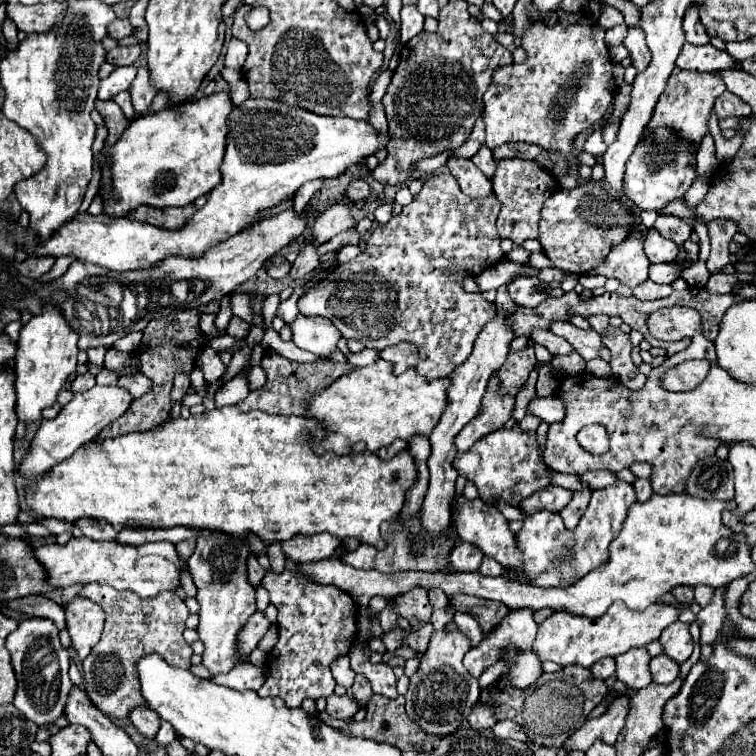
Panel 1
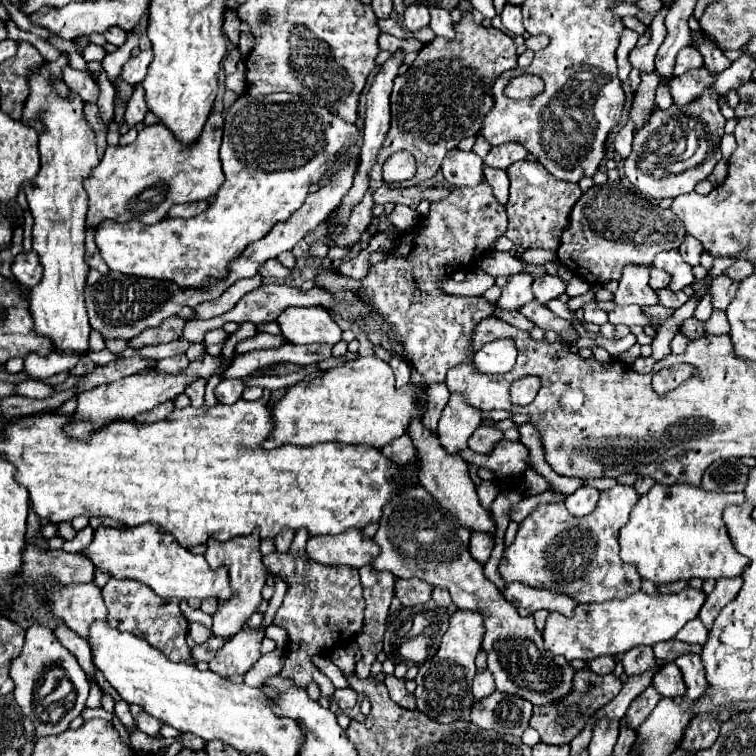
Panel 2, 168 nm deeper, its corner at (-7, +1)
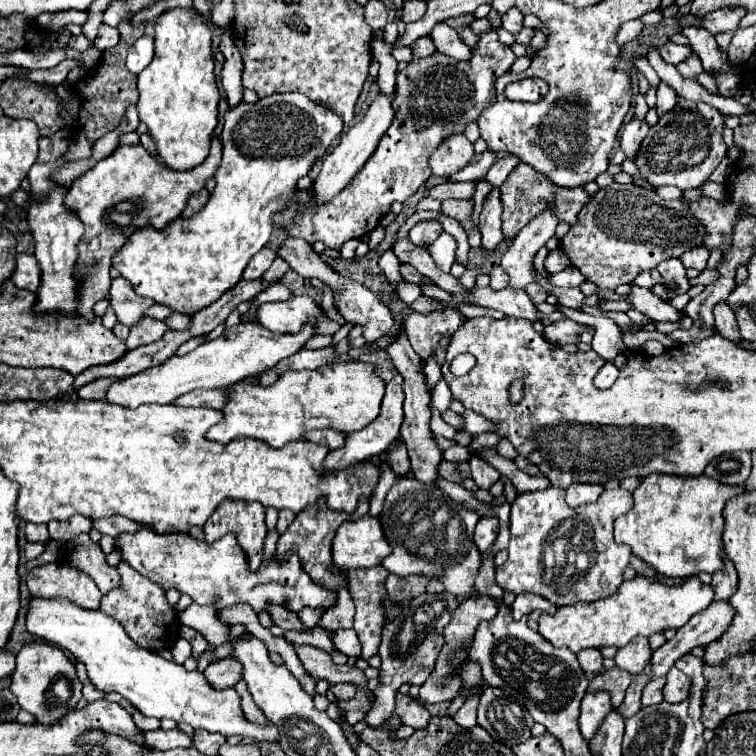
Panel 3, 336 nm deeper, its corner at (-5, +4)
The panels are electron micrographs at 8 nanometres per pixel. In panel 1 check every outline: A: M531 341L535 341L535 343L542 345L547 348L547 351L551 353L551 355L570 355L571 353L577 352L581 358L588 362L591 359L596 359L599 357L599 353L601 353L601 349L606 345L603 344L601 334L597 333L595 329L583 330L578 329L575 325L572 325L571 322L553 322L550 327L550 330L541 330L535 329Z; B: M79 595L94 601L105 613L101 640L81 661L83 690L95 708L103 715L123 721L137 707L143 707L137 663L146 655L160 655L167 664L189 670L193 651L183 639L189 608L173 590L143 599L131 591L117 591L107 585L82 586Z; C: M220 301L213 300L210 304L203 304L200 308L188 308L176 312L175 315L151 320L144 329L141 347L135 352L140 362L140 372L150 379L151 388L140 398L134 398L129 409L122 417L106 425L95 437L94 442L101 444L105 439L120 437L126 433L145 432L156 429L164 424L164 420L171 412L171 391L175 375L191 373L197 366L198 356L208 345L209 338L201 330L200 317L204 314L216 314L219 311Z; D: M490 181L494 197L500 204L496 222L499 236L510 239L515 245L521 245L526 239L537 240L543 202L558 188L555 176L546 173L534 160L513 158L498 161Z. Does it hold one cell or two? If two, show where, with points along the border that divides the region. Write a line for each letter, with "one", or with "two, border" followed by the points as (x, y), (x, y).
A: two, border (550, 329), (552, 332), (562, 336), (575, 351)
B: one
C: one
D: one

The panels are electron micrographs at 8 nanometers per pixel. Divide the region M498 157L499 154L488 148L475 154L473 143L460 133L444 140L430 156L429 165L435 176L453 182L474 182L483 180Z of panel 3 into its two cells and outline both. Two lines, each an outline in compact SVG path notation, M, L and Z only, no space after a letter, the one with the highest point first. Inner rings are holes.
M463 133L448 137L443 145L432 153L429 165L432 174L449 180L455 173L467 168L475 157L473 143L467 141Z
M486 148L485 151L475 154L472 158L471 164L467 168L451 176L449 181L453 182L474 182L476 180L483 180L485 174L490 170L491 165L498 160L499 154Z

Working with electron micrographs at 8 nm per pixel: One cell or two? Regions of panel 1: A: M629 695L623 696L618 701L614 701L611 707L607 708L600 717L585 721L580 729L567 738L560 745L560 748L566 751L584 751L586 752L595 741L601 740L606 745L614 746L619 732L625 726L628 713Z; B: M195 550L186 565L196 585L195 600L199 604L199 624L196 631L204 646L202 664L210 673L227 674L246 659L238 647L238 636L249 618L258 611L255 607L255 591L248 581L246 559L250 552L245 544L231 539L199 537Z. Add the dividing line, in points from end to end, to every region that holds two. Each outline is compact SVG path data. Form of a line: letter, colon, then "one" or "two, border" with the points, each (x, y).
A: one
B: one

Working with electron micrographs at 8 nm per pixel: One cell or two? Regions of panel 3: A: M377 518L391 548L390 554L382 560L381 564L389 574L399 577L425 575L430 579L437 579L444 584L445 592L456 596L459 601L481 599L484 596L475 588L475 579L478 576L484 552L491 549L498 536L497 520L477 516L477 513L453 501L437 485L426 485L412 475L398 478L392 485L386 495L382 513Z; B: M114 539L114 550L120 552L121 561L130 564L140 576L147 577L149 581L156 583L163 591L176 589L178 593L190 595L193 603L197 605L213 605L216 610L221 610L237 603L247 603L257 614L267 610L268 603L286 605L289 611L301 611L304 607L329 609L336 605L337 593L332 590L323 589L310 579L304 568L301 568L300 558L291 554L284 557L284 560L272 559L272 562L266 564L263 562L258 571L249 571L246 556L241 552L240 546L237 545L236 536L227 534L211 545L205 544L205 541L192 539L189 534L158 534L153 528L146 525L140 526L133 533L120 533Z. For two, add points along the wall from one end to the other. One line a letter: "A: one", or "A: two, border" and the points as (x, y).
A: two, border (480, 517), (475, 524), (472, 537), (474, 544), (482, 554)
B: one

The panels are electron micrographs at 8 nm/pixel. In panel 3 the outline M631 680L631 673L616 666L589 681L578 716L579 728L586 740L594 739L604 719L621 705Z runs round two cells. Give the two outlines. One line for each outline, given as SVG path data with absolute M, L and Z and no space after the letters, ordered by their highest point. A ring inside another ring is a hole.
M616 666L610 670L604 670L603 673L590 680L586 692L607 692L611 705L615 709L621 705L631 680L633 680L631 673Z
M585 692L580 704L578 725L583 737L590 742L598 733L604 719L613 711L607 692Z

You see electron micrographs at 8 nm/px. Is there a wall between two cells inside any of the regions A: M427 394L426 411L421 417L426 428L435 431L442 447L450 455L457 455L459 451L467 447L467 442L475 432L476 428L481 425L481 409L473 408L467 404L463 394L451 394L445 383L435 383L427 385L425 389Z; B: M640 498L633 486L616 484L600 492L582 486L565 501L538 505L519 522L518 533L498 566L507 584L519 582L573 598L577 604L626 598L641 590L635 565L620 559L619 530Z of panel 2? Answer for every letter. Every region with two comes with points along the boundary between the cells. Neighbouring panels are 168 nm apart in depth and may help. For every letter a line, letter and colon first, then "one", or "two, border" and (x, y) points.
A: two, border (451, 395), (443, 407), (435, 430)
B: two, border (601, 492), (595, 507), (585, 515), (573, 515), (565, 507), (565, 501)

